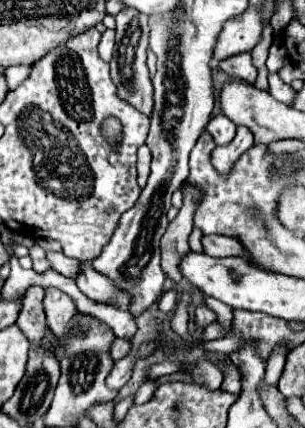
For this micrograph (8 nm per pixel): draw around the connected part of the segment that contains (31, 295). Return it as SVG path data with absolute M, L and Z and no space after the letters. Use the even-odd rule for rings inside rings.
M30 288L22 300L20 316L18 316L18 328L24 332L24 336L36 344L42 346L46 338L46 316L42 310L42 298L44 298L44 288Z

